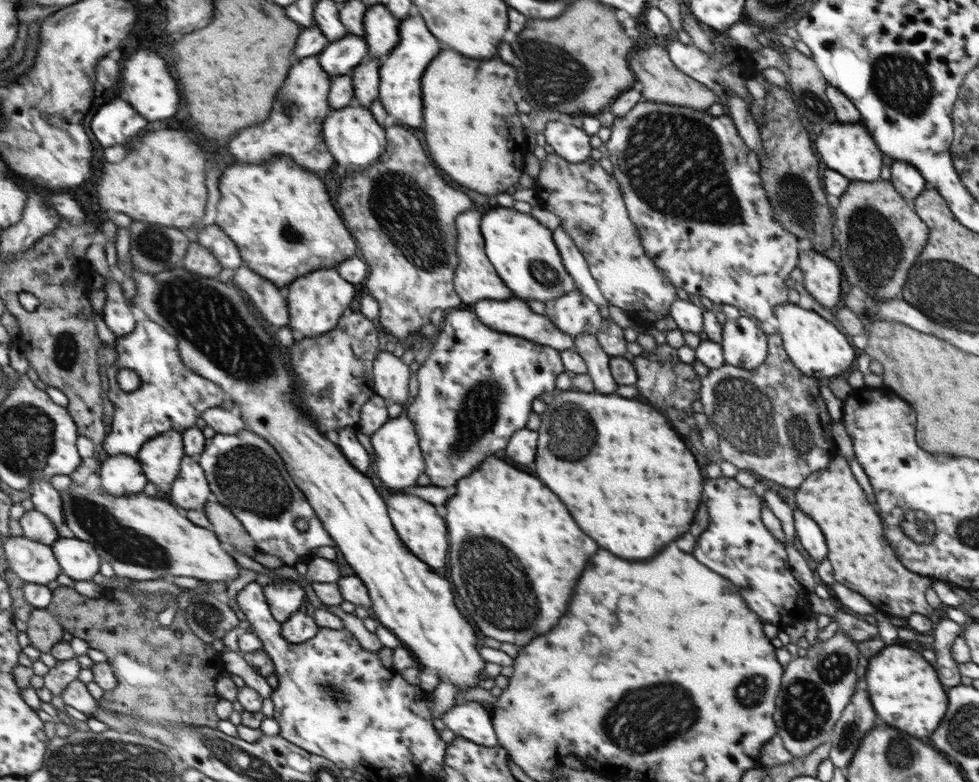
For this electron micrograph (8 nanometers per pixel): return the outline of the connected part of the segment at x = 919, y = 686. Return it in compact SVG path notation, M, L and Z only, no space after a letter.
M885 646L879 650L879 654L869 658L863 680L867 682L867 694L875 714L885 724L901 728L901 732L909 732L909 736L929 736L945 714L947 700L935 670L909 648Z

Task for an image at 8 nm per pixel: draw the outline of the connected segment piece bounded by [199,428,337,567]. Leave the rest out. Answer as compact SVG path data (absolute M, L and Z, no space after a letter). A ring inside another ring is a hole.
M245 428L237 434L217 433L215 437L208 438L205 451L200 454L200 463L207 472L209 482L213 484L213 494L217 494L219 502L227 506L239 520L245 525L249 534L255 539L260 551L281 559L287 566L295 566L297 562L307 562L315 557L315 550L319 546L337 546L336 540L325 528L316 509L309 503L306 495L299 490L299 486L293 482L293 476L287 472L287 466L281 458L281 454L255 431ZM305 520L308 523L305 531L297 528L297 522Z

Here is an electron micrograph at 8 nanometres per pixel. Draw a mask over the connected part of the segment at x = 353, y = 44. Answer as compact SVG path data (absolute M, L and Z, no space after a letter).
M348 34L341 40L329 43L318 55L321 66L333 79L351 74L353 67L367 56L367 44L361 36Z

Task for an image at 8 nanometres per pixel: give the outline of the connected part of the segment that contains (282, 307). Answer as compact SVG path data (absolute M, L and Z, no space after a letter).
M243 267L236 270L232 282L249 296L253 306L257 304L257 310L273 326L289 324L289 308L287 308L287 300L283 298L285 294L281 294L280 289L273 282Z

